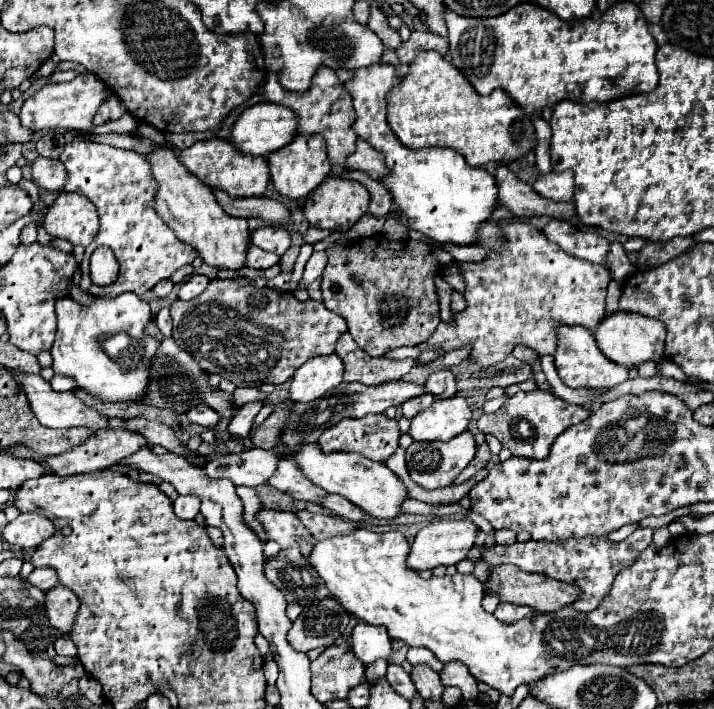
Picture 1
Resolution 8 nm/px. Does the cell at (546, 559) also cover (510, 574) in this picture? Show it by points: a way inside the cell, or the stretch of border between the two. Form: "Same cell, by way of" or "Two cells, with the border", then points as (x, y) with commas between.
Two cells, with the border (492, 566), (514, 564), (524, 571), (543, 573), (548, 575), (548, 577), (552, 577), (552, 579), (565, 581), (576, 586)

